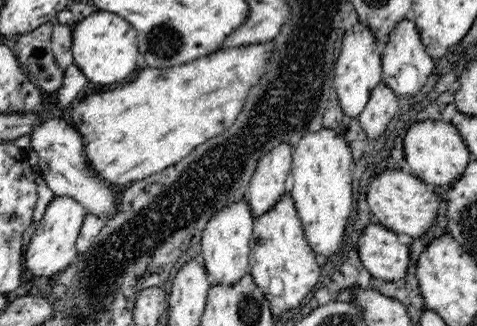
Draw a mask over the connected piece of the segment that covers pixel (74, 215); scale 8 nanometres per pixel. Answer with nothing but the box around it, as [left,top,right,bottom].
[24,195,87,278]

